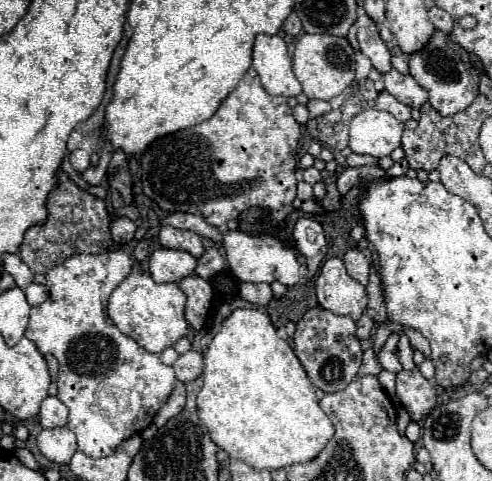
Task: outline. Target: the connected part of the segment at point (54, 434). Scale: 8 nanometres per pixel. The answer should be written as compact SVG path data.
M56 427L56 429L44 429L38 435L38 449L44 457L48 457L54 463L68 465L72 455L76 453L76 435L68 427Z

